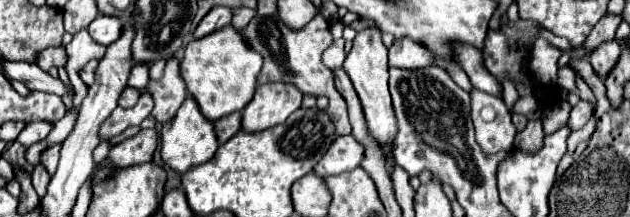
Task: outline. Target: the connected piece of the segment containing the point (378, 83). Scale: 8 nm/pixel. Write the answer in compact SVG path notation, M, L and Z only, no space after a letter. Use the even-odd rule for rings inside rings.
M369 27L369 29L361 29L355 39L353 39L353 47L343 63L345 73L349 75L361 105L363 105L363 113L367 119L367 127L369 133L383 145L383 151L387 149L387 145L393 143L393 137L397 133L397 121L395 121L395 113L391 107L391 97L389 97L389 89L387 89L387 47L381 41L381 31L377 27Z

